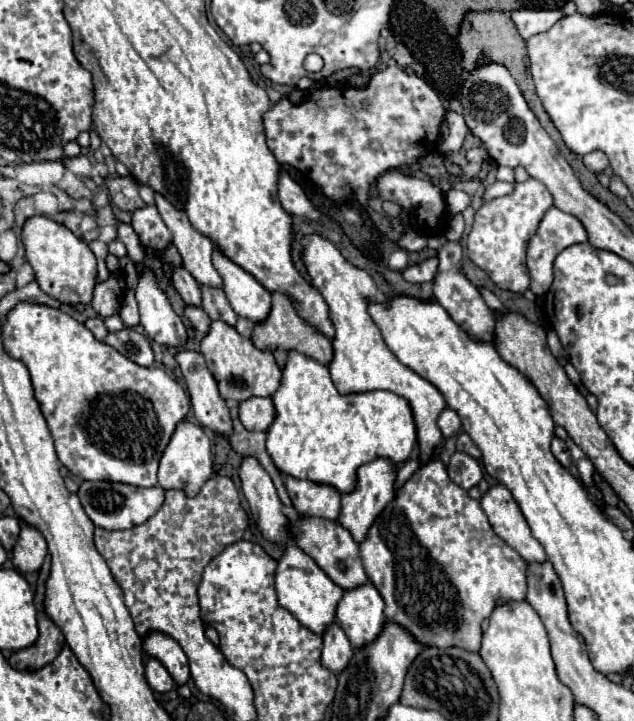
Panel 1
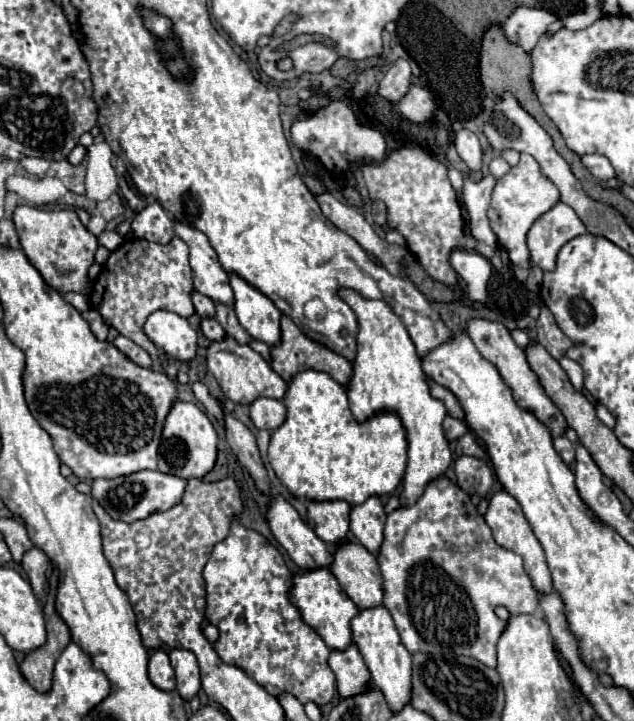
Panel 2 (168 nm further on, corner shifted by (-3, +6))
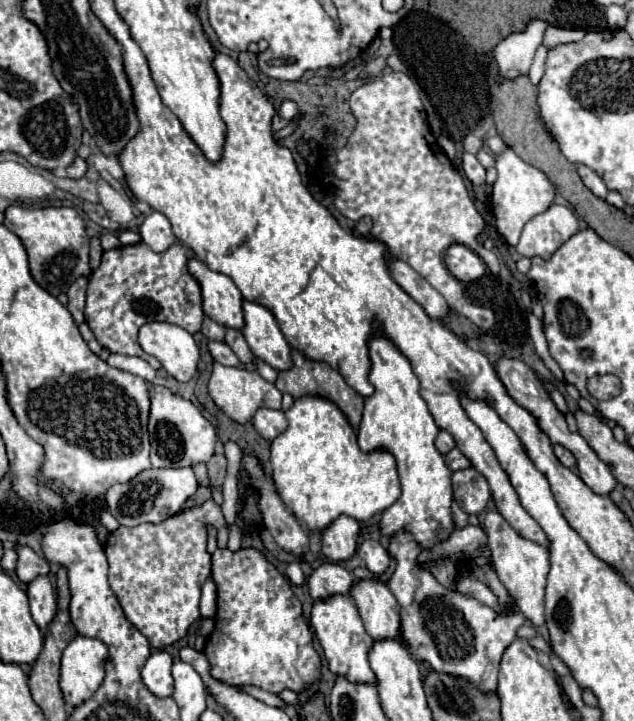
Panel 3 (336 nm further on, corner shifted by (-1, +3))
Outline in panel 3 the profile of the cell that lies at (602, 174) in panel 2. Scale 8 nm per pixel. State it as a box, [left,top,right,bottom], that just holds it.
[577,165,607,199]

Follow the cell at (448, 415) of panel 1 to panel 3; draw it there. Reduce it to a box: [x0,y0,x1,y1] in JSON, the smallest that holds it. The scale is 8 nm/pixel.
[435,431,455,453]

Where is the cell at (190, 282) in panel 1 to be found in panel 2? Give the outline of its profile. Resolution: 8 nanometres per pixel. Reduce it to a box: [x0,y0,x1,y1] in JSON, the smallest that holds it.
[193,292,215,318]

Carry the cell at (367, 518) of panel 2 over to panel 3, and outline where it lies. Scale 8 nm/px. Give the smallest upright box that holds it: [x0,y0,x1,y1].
[357,539,391,573]

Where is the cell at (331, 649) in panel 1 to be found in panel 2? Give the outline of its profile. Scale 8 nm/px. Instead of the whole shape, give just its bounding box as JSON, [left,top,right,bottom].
[329,644,373,698]

